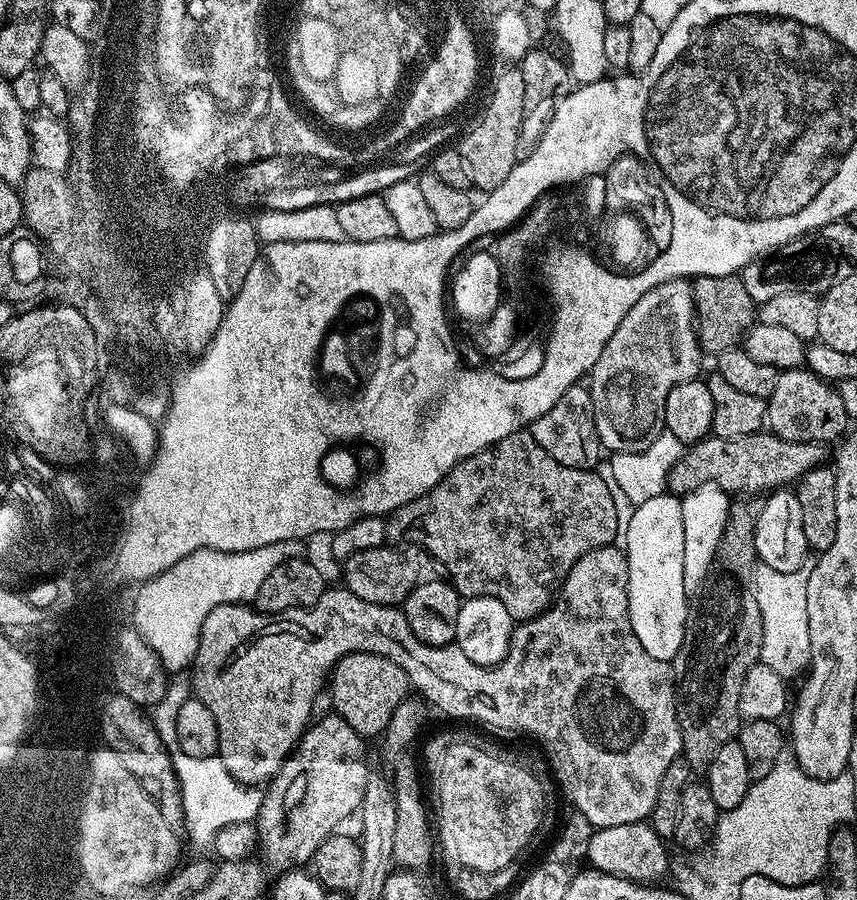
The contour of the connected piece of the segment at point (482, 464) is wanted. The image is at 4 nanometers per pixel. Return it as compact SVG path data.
M528 430L510 434L486 451L479 452L462 462L458 462L449 470L446 478L442 478L442 482L438 482L438 486L434 486L429 492L422 494L422 498L414 498L414 502L402 506L390 520L391 535L393 537L401 536L404 539L401 541L427 552L435 563L437 560L449 572L447 575L450 577L450 583L456 587L461 597L485 596L486 598L498 598L498 602L502 602L502 606L506 606L509 614L520 620L535 616L540 609L543 609L549 603L554 589L578 562L578 558L582 558L582 554L586 554L595 548L609 547L617 539L617 530L618 517L616 510L614 510L613 499L610 498L610 492L599 474L594 470L571 468L570 466L562 466L562 462L554 462L554 458L550 458L550 454L546 454L546 450L542 450L542 446L538 446L538 442L534 442L532 433Z

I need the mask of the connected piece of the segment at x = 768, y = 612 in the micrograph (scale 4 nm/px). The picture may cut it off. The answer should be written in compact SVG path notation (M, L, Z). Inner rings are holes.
M757 563L754 590L758 598L758 610L762 610L762 646L759 663L770 666L779 676L791 678L809 667L810 621L806 618L806 582L809 569L799 568L793 572L774 570Z

